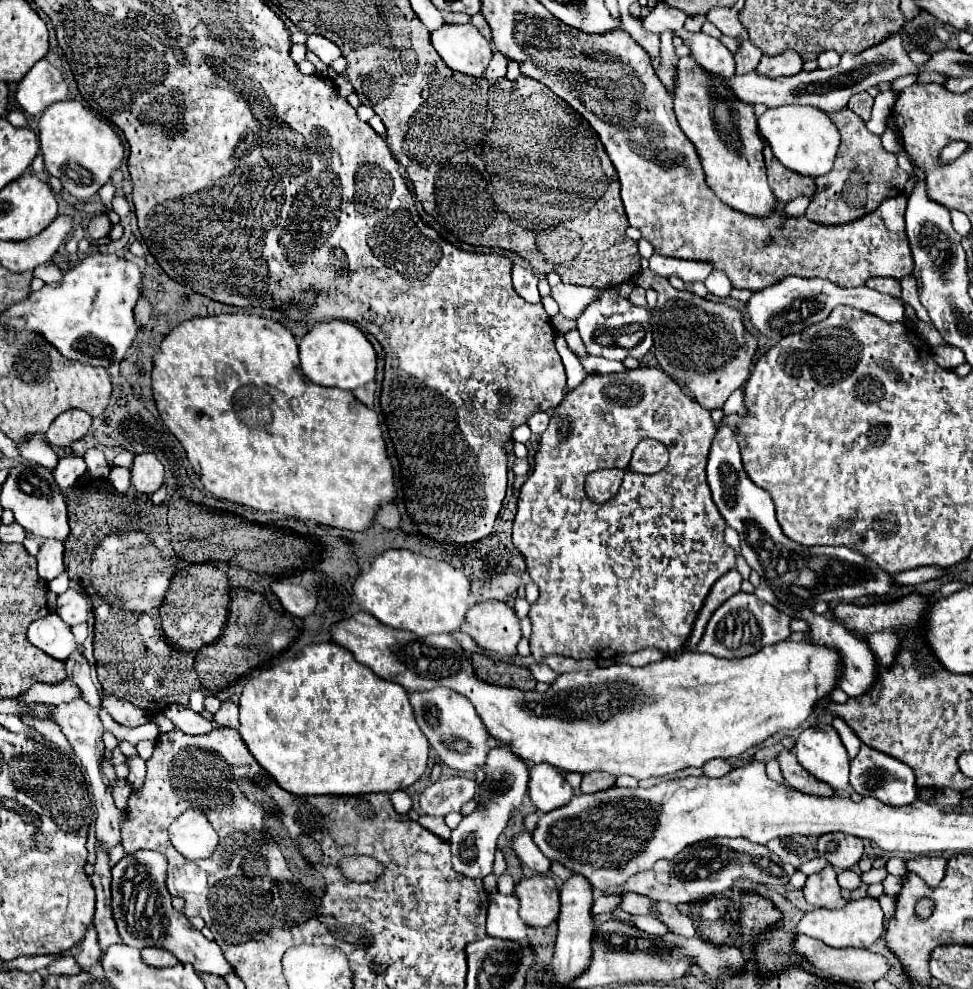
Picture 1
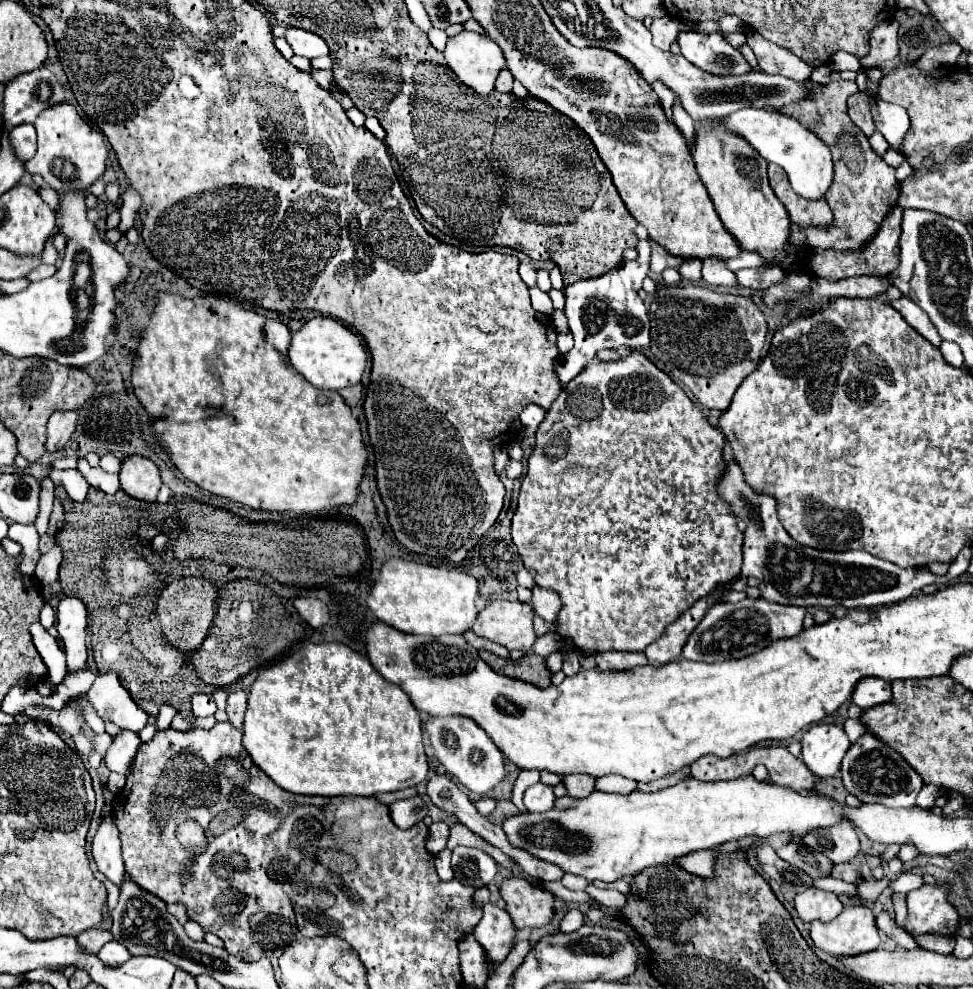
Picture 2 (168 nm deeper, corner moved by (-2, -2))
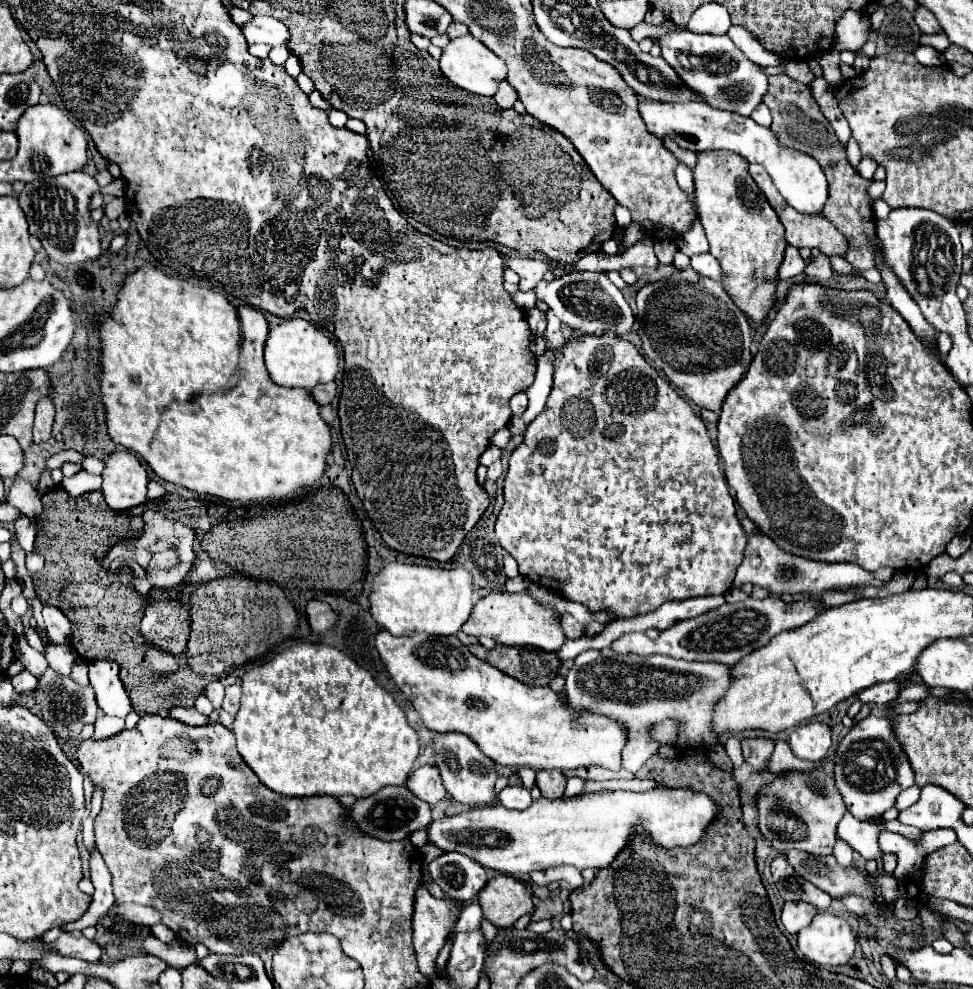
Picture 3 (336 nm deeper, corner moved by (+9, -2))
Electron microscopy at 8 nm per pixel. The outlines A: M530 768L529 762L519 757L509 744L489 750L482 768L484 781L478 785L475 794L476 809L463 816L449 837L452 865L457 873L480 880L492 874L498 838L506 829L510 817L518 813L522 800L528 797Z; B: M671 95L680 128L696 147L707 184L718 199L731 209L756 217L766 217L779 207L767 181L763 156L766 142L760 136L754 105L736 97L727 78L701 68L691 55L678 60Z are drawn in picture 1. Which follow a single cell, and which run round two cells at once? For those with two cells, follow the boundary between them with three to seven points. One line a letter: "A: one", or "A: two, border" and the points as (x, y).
A: one
B: one

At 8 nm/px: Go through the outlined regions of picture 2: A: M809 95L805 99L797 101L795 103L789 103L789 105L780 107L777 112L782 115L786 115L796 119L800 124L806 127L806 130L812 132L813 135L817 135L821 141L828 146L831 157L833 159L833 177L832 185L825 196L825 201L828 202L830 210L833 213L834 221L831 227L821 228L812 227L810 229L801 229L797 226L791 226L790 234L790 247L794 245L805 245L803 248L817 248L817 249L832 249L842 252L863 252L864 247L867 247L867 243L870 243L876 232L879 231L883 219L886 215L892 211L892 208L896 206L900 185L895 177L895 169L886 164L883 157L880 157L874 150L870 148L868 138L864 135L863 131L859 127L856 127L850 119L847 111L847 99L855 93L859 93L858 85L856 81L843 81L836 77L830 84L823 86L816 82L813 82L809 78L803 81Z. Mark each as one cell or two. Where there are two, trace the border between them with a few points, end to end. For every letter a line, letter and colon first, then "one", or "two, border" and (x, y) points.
A: one

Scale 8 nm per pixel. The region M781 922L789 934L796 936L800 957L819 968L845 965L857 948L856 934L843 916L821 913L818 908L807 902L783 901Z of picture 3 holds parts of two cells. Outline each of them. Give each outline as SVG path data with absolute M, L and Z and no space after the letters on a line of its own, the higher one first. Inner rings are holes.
M783 901L781 922L789 934L795 935L818 915L818 908L807 902Z
M819 912L811 924L796 933L800 957L819 968L845 965L857 948L856 934L843 916Z

